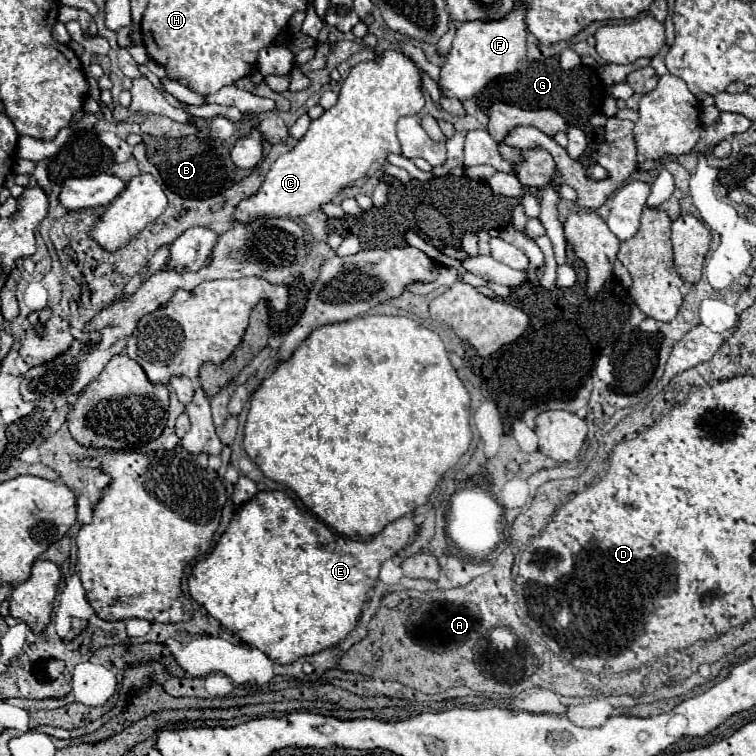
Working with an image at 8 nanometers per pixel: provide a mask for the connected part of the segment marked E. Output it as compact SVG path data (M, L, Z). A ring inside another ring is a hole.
M281 490L257 492L231 518L227 530L215 544L213 552L195 564L189 576L189 594L215 620L221 622L241 642L265 652L277 664L293 664L301 656L317 654L345 640L355 628L363 602L377 582L381 564L391 558L417 532L411 516L387 524L369 542L345 538L321 522L313 513L299 513L297 504Z

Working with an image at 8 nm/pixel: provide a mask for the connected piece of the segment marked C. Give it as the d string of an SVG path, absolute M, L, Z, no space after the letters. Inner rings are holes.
M385 50L373 60L359 62L351 68L349 76L343 80L339 100L321 118L313 120L307 134L295 144L291 152L279 156L259 190L259 194L241 200L235 218L253 220L259 216L305 216L317 210L321 204L331 202L337 190L345 186L363 186L383 164L387 154L401 154L399 140L395 138L395 124L403 116L415 116L425 106L425 96L421 90L421 70L417 64L399 50Z

